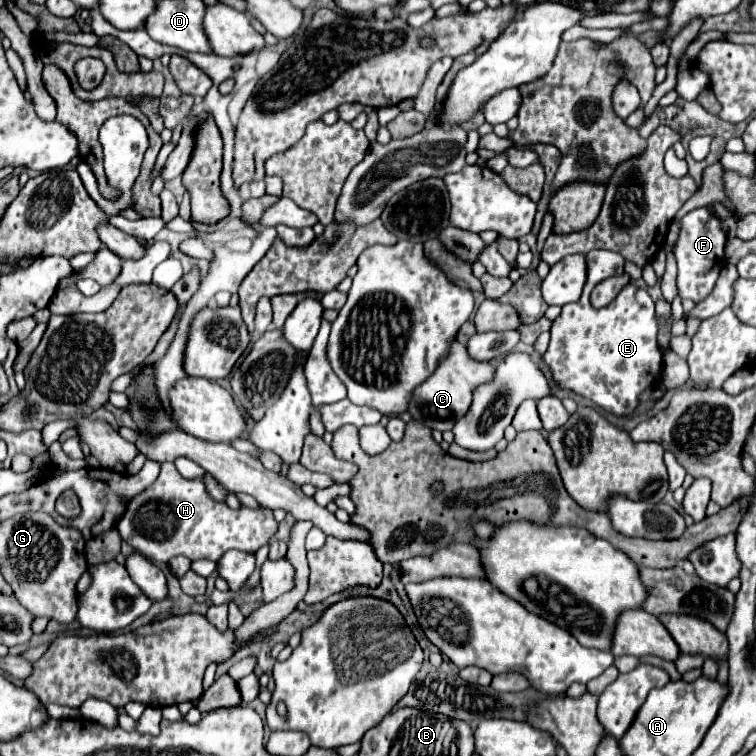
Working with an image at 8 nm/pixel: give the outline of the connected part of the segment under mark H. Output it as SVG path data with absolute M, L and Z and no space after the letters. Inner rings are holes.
M164 462L156 482L146 488L146 496L136 496L130 510L118 524L120 536L152 562L168 562L174 556L186 556L190 560L220 560L228 550L256 552L266 544L274 532L276 522L272 510L240 508L232 510L224 502L216 502L208 496L202 478L186 480L180 476L172 462ZM142 516L150 520L142 532Z

